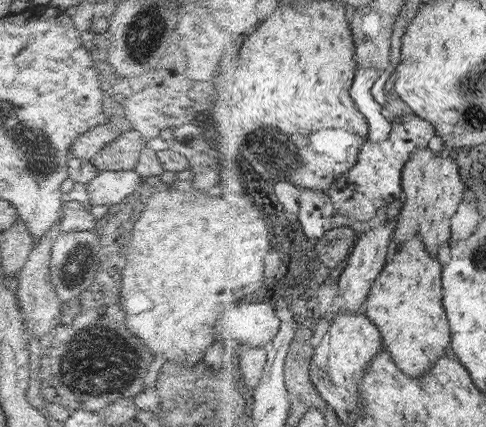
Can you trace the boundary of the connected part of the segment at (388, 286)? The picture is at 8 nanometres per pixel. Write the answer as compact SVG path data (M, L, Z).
M422 235L393 251L382 275L376 279L364 312L380 327L383 346L392 348L400 368L422 376L428 372L452 342L451 320L444 304L442 262L428 251Z

